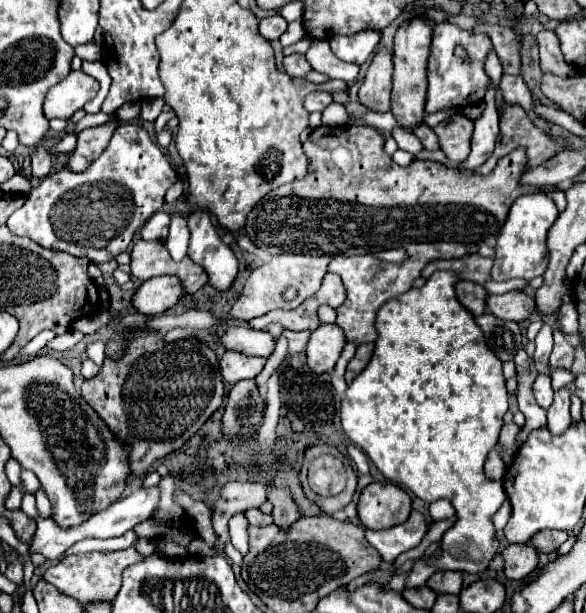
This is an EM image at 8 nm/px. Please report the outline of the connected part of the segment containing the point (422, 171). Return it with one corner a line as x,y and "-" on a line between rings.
321,125
319,129
311,131
309,139
303,143
303,151
305,155
309,157
311,165
309,165
309,175
301,181
293,181
293,183
287,183
275,191
271,191
269,195
265,195
257,205
255,209
249,213
247,217
247,225
245,225
245,231
249,231
249,239
259,247
259,249
265,249
273,255
279,255
279,253
311,253
311,255
327,255
327,257
335,257
335,255
363,255
363,253
373,253
377,255
379,251
383,249
395,249
395,247
409,247
411,243
435,243
435,241
459,241
459,243
479,243
483,239
487,239
489,235
497,235
499,229
503,227
505,223
505,217
509,213
509,207
511,203
519,197
519,195
525,195
531,191
543,191
539,187
523,187
519,185
519,177
521,173
525,171
525,161
527,161
527,155
525,155
525,149
515,149
511,151
509,155
501,157
495,165
495,169
489,173
489,175
473,175
473,173
459,173
457,169
449,169
445,165
439,165
439,163
433,163
433,161
415,161
411,163
409,167
399,167
393,163
393,159
383,151
383,135
379,129
375,127
369,127
369,125
341,125
341,127
325,127

